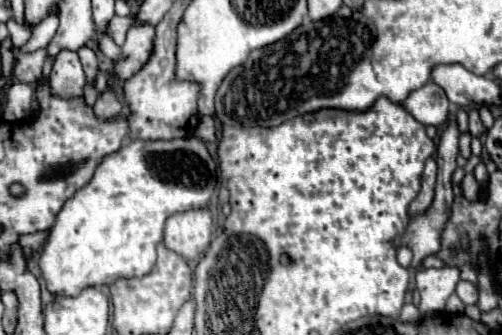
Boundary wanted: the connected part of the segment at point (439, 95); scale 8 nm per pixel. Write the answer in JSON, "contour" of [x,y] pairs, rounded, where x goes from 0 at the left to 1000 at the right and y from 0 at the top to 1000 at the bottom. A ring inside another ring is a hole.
{"contour":[[[851,245],[847,257],[823,269],[803,304],[803,322],[847,376],[878,376],[894,346],[894,299],[867,245]]]}

